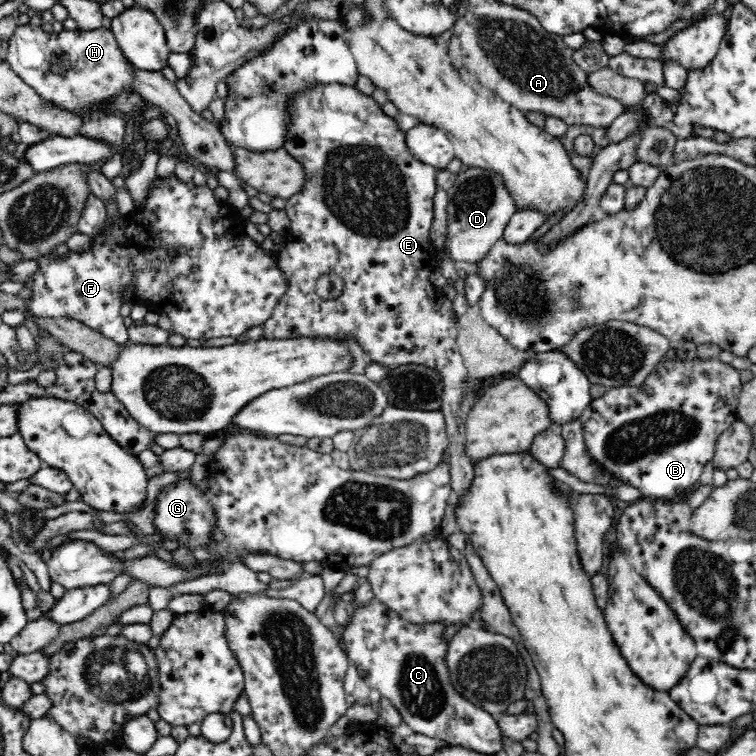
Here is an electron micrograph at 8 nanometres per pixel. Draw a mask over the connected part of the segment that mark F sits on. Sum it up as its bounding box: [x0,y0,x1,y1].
[25,174,288,345]

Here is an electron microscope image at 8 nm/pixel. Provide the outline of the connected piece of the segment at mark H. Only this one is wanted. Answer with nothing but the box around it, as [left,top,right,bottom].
[7,25,134,115]

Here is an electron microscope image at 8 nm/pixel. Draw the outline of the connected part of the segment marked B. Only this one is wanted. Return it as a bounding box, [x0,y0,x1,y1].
[579,356,743,500]

